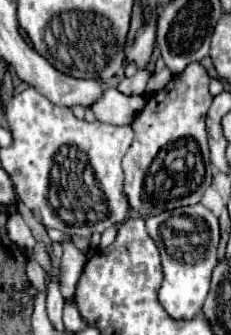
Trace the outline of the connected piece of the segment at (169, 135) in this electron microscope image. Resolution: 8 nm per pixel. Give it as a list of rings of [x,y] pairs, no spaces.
[[[194,62],[194,66],[188,66],[182,74],[174,76],[164,90],[154,94],[132,122],[134,142],[122,160],[124,196],[130,208],[144,218],[180,206],[198,204],[212,182],[204,122],[206,110],[212,102],[208,84],[208,72],[202,64]]]

